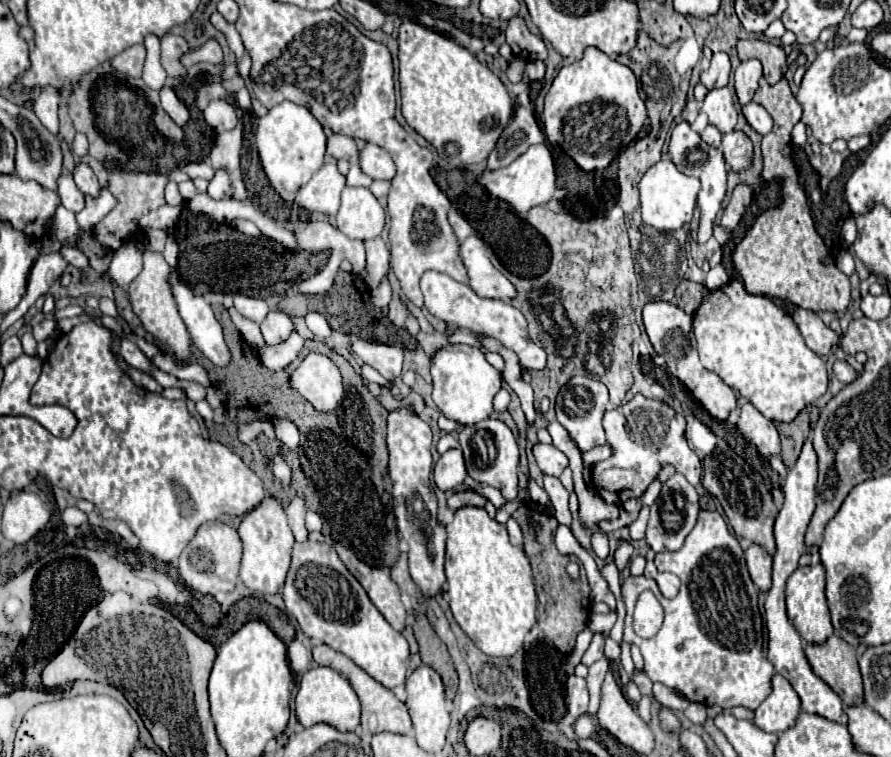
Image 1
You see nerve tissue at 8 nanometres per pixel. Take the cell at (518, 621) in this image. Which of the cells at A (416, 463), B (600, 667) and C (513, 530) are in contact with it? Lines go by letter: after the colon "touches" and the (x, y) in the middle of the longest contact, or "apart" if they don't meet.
A: touches (444, 558)
B: apart
C: touches (509, 539)

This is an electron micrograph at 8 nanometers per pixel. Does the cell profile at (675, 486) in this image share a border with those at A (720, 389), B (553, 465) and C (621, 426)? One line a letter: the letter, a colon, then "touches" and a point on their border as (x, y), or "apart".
A: apart
B: apart
C: touches (686, 479)

